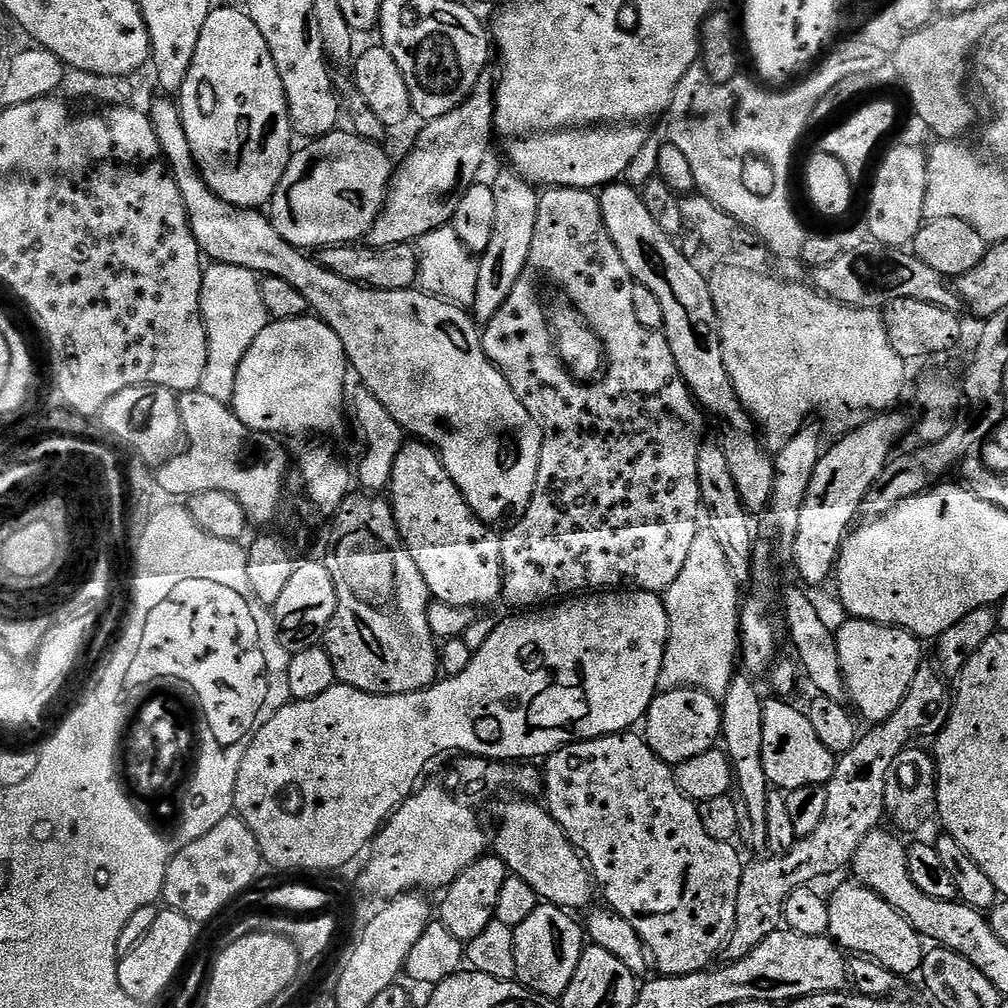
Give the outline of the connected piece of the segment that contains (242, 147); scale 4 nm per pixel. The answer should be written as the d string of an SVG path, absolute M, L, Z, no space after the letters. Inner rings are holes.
M216 6L213 7L212 13L206 18L206 26L202 26L202 34L198 38L198 50L194 50L194 62L190 66L190 74L186 74L186 82L180 87L178 93L178 103L186 130L186 138L190 142L192 157L196 163L196 168L200 171L200 179L206 182L206 186L210 186L210 190L214 194L218 194L218 198L222 198L239 208L260 210L271 201L272 195L278 190L278 182L282 182L282 174L286 174L286 166L291 162L294 151L294 145L292 145L294 133L292 119L288 113L286 90L282 90L282 78L278 78L278 66L274 66L270 46L266 46L266 38L262 38L258 26L254 26L254 22L248 17L247 11L237 8Z

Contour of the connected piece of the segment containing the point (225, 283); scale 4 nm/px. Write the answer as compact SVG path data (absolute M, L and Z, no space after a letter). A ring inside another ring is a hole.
M213 263L204 270L200 313L208 335L208 357L199 391L225 402L231 401L234 394L236 368L254 338L263 333L270 324L266 302L262 302L260 281L261 277L255 272L242 270L242 266Z

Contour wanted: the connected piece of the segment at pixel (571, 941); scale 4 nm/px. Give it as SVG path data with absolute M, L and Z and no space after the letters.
M541 902L534 910L534 914L530 914L530 918L526 918L526 922L522 922L514 929L516 980L532 992L539 994L539 996L563 997L564 991L568 989L574 978L574 970L578 970L578 962L582 958L586 947L586 932L581 921L579 924L572 916L575 915L571 911L559 908L557 904Z

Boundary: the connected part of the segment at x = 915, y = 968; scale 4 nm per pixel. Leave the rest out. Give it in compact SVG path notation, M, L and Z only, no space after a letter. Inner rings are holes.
M859 882L852 884L840 884L833 890L832 896L827 897L828 909L830 910L830 926L828 935L836 941L841 949L857 956L866 956L869 960L877 960L886 970L905 978L914 977L921 971L923 966L924 953L926 951L925 941L920 933L914 930L914 926L890 902L886 902L878 894L874 894L869 888Z

